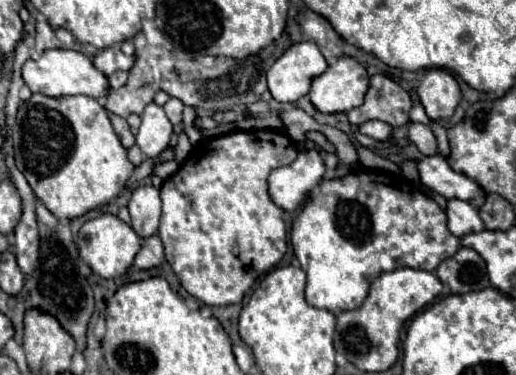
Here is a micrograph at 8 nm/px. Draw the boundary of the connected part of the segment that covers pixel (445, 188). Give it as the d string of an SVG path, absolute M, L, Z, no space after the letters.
M440 153L418 159L418 173L420 173L422 185L430 187L432 191L440 193L446 199L474 201L478 207L484 203L484 197L486 197L484 191L466 175L450 169L450 165Z

